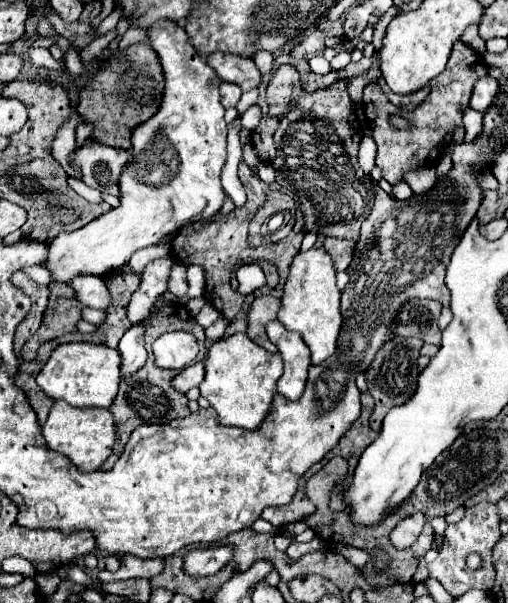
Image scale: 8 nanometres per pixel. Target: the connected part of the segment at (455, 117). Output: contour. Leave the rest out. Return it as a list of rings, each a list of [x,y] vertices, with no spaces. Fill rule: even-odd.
[[[456,42],[452,48],[452,56],[448,60],[448,68],[436,76],[432,80],[432,90],[428,94],[428,98],[414,108],[412,112],[402,112],[400,108],[392,108],[392,104],[388,102],[388,98],[384,96],[382,88],[378,84],[366,84],[364,86],[364,112],[366,112],[366,120],[372,128],[372,136],[374,142],[378,146],[378,156],[376,156],[376,166],[380,166],[382,176],[390,182],[396,184],[400,182],[402,174],[408,170],[418,170],[420,166],[430,166],[434,164],[452,144],[452,132],[458,124],[462,124],[462,110],[468,108],[468,100],[474,88],[474,80],[478,80],[478,76],[482,76],[486,72],[486,64],[482,60],[482,56],[476,56],[476,52],[472,52],[464,42]],[[390,116],[402,116],[406,118],[412,128],[410,130],[398,130],[390,124]]]

